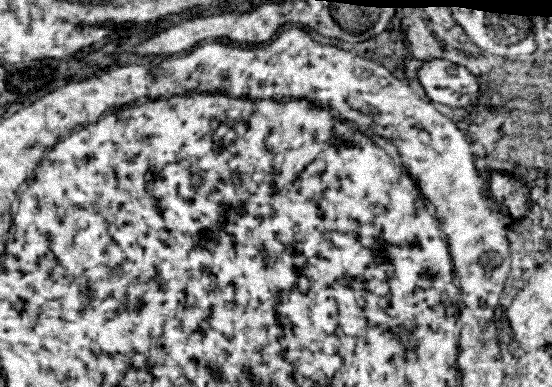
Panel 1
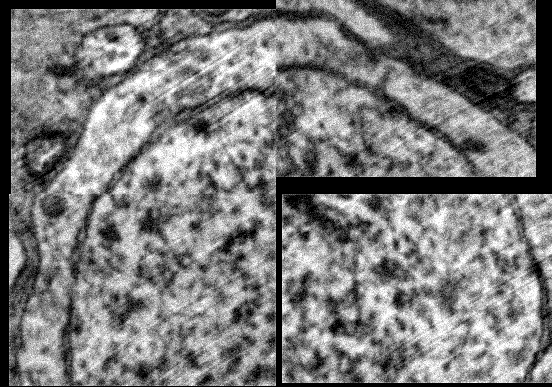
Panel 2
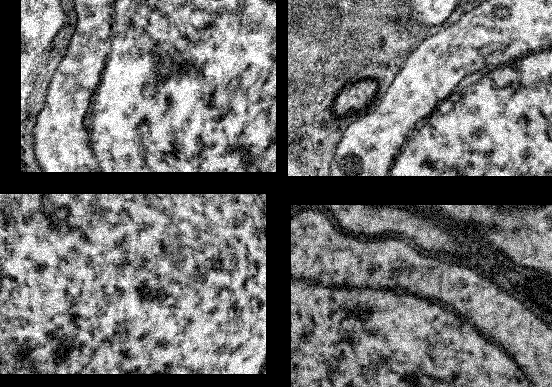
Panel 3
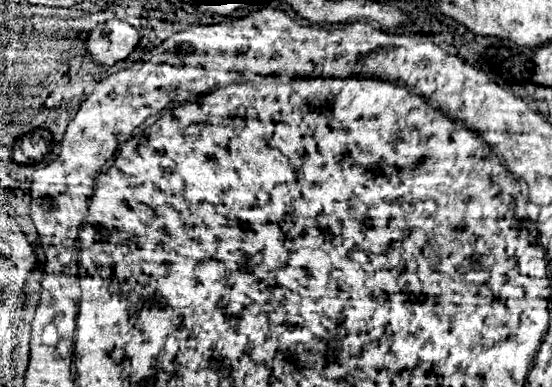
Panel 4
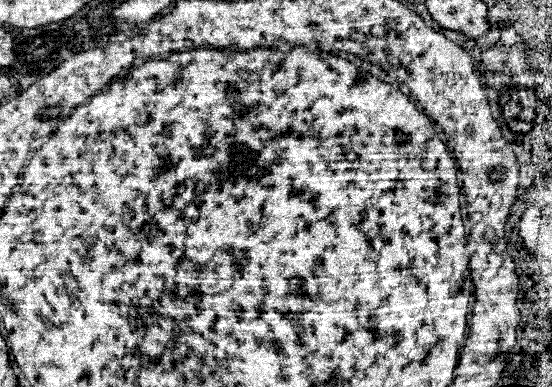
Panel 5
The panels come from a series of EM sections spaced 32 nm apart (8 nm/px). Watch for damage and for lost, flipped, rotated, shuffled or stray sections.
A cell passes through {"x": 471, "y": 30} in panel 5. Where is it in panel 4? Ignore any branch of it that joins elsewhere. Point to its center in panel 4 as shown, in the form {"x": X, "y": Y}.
{"x": 114, "y": 41}

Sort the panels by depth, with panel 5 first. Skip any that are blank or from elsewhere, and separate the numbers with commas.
5, 2, 1, 3, 4

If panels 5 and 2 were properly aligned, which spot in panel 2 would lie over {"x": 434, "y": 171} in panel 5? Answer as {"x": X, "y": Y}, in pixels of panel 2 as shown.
{"x": 114, "y": 208}

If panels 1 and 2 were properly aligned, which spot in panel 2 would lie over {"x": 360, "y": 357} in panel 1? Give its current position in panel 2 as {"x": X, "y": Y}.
{"x": 164, "y": 334}

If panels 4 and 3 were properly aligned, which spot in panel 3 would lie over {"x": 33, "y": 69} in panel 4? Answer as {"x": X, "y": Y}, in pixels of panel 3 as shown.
{"x": 367, "y": 21}

